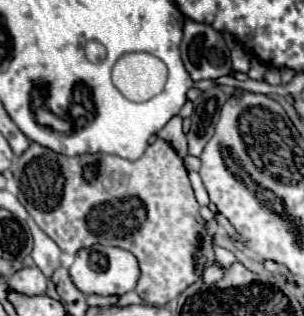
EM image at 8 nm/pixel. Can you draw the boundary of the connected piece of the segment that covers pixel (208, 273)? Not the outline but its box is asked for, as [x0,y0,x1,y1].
[202,265,224,285]

